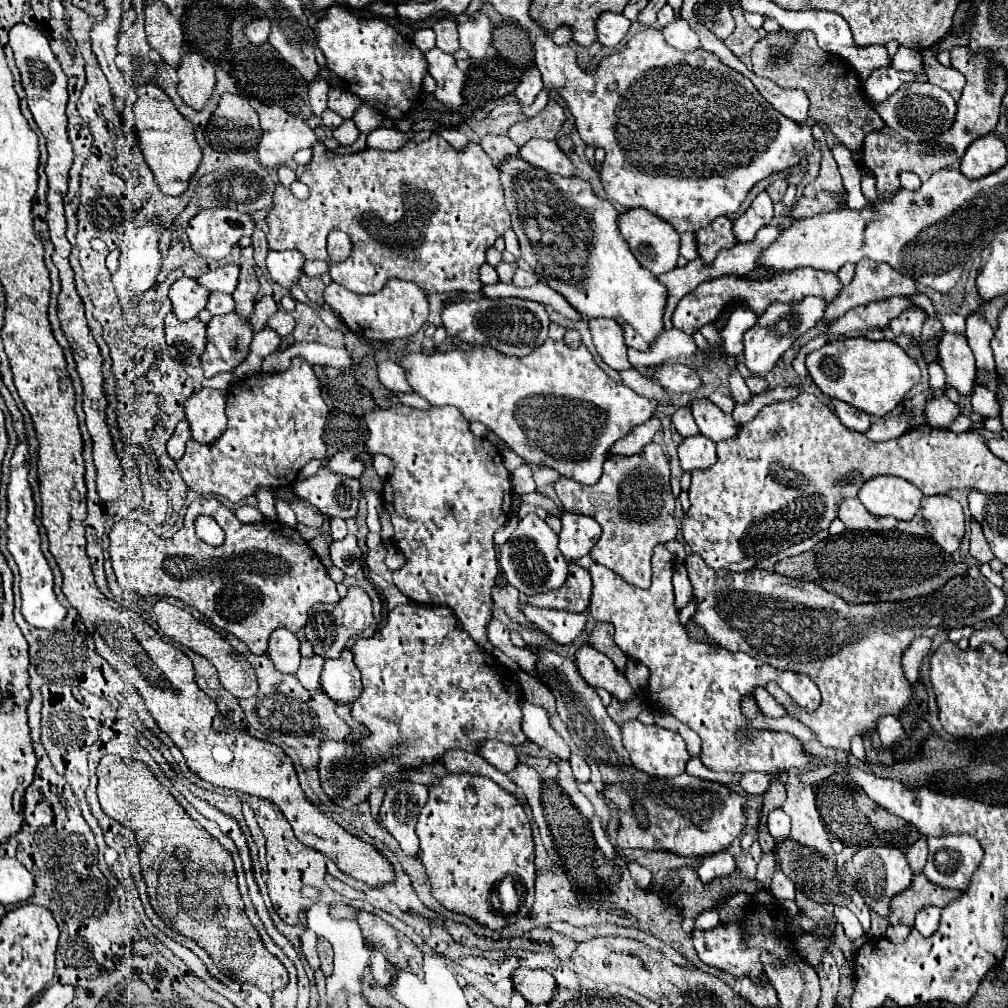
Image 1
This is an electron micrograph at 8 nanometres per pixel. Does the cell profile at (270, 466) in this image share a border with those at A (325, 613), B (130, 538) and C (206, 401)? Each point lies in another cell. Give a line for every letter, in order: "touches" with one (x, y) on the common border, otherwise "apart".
A: apart
B: touches (218, 499)
C: touches (222, 432)

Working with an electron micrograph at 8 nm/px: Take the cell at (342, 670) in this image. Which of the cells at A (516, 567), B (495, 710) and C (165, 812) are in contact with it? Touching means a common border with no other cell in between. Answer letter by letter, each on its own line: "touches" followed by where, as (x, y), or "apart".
A: apart
B: touches (359, 672)
C: apart

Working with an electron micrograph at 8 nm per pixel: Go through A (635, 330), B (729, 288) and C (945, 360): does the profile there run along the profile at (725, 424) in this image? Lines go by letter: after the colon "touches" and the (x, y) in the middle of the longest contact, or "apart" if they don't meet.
A: apart
B: apart
C: apart

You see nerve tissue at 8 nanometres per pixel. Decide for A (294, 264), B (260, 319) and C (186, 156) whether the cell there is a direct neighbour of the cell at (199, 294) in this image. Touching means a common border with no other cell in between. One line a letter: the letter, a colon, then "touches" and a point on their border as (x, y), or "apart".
A: apart
B: apart
C: apart

